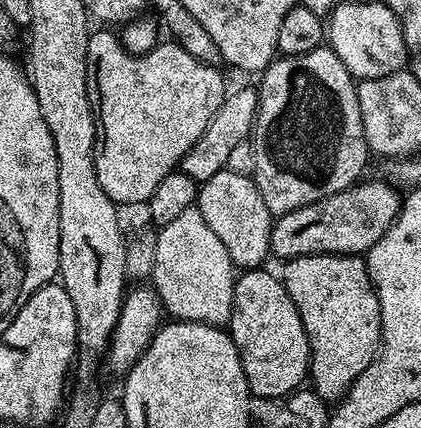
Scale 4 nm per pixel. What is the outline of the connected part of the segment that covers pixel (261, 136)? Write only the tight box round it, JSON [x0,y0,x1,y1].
[250,47,370,218]

